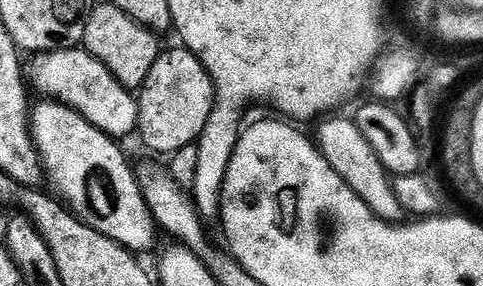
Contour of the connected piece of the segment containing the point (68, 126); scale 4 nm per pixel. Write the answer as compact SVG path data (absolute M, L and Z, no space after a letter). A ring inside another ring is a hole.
M41 101L32 109L31 115L29 111L29 135L33 140L35 138L35 147L39 150L39 159L43 162L43 171L47 174L47 183L52 192L64 204L68 201L73 201L73 206L70 210L76 216L81 213L83 205L89 205L93 202L93 191L85 191L85 185L93 185L93 183L85 183L85 173L93 173L93 165L105 165L105 169L111 173L109 179L115 185L115 197L112 205L119 204L123 207L123 215L135 215L135 219L139 219L139 215L143 215L143 209L147 206L147 202L143 200L143 188L140 180L135 180L135 175L131 172L131 167L127 164L127 159L123 156L123 151L119 148L120 144L111 136L106 135L103 131L99 131L89 121L85 121L85 117L81 117L73 110L72 107L66 107L63 103L56 103L54 101Z

